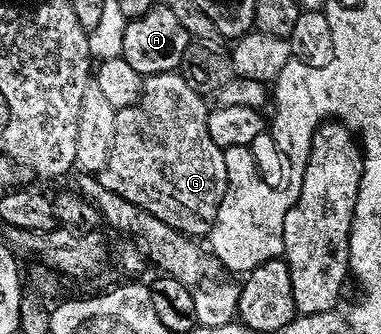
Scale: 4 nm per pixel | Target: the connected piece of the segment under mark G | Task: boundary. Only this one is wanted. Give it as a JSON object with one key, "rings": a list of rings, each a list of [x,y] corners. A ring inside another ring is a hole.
{"rings":[[[177,71],[144,76],[137,102],[118,110],[109,166],[99,173],[101,183],[107,185],[111,193],[139,205],[147,213],[159,217],[159,221],[190,237],[208,236],[228,185],[224,150],[211,141],[207,129],[210,108],[205,107],[205,103],[203,96],[195,93]]]}

